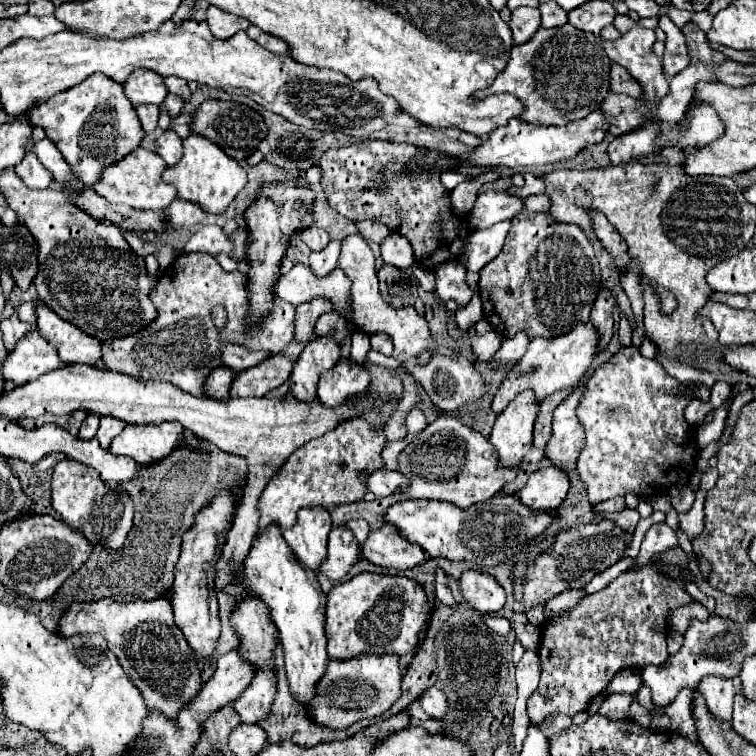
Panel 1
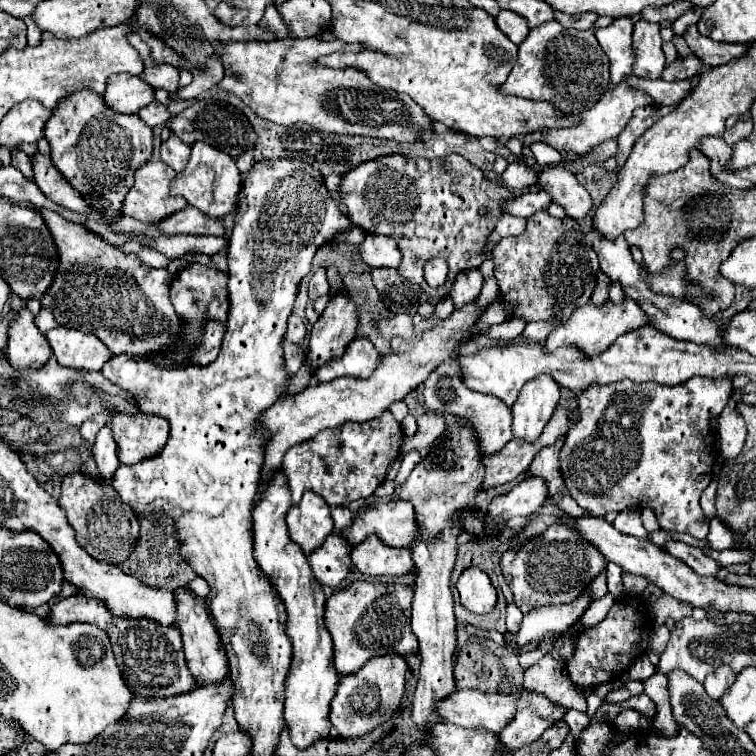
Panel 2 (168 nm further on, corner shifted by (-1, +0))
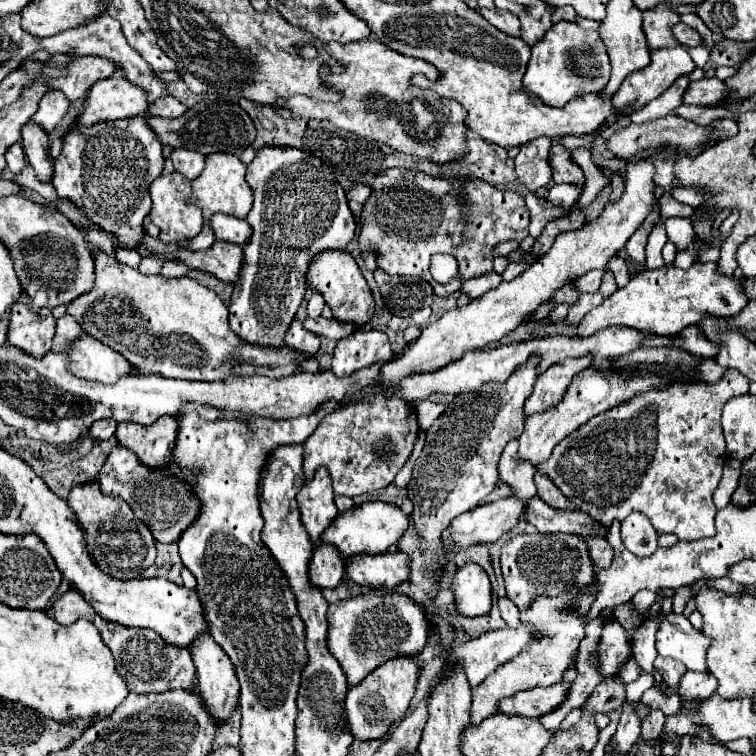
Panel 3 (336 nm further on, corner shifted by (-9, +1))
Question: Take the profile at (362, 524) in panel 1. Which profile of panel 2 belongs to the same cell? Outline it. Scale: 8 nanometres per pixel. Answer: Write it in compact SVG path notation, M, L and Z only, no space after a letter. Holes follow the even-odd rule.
M337 506L335 510L331 508L331 516L335 520L335 532L339 532L343 526L349 526L351 524L351 518L353 518L351 510L345 508L345 506Z

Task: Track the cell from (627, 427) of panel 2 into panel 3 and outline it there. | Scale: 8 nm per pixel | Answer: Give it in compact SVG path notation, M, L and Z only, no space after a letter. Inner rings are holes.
M727 369L725 377L719 383L671 383L667 387L653 387L647 389L645 393L637 393L631 401L627 403L619 403L617 407L595 415L593 419L589 419L585 425L581 425L577 431L573 431L567 439L563 439L555 449L553 455L543 461L541 465L537 465L537 469L545 475L549 475L549 479L553 483L557 483L557 487L587 515L591 515L597 523L611 527L613 519L623 521L629 513L639 511L645 513L649 517L649 521L653 523L657 533L675 533L679 539L701 539L701 537L709 537L715 533L715 513L717 507L713 503L713 491L717 489L717 483L721 479L721 469L727 461L727 451L725 451L725 439L723 439L723 429L721 429L721 411L725 407L725 403L735 397L735 395L745 395L749 391L749 379L745 379L745 375L741 375L741 371L737 369Z

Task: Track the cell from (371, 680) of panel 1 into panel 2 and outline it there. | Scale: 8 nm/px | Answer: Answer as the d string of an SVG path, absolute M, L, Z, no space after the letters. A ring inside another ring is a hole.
M387 654L387 656L371 658L359 672L341 678L337 694L331 700L331 716L329 716L337 734L345 740L361 738L363 734L391 720L391 716L399 710L405 692L403 690L405 674L407 674L405 658L399 654Z

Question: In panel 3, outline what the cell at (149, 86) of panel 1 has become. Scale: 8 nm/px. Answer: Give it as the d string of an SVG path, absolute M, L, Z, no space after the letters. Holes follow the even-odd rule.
M109 77L97 81L91 87L77 123L93 125L97 121L129 119L145 113L147 113L145 91L141 91L141 87L133 85L125 77Z

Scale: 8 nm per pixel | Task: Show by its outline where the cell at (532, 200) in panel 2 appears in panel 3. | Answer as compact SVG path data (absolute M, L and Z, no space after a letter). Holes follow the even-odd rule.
M553 185L545 195L545 201L551 207L571 207L581 195L581 189L575 185Z

